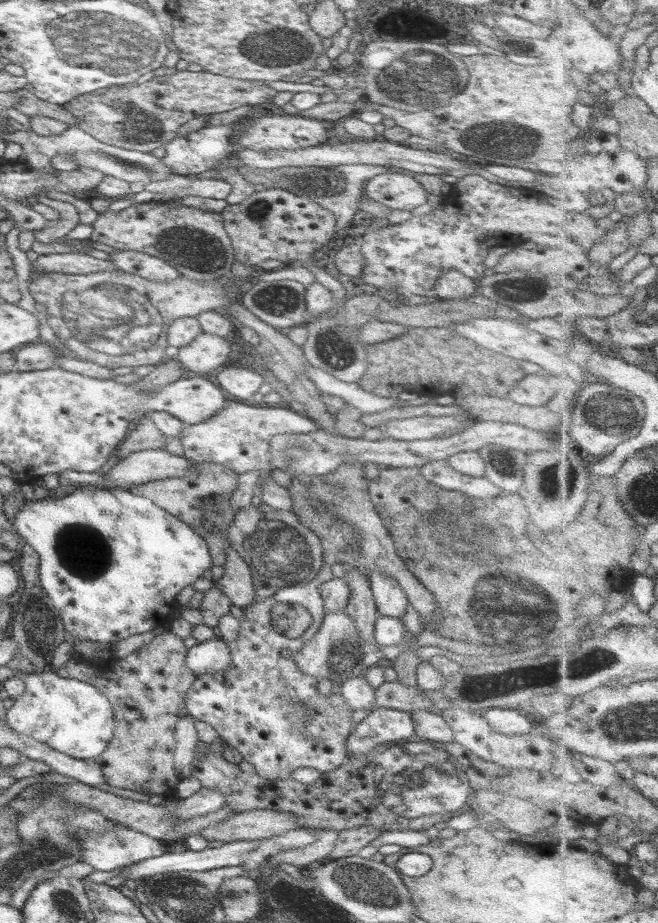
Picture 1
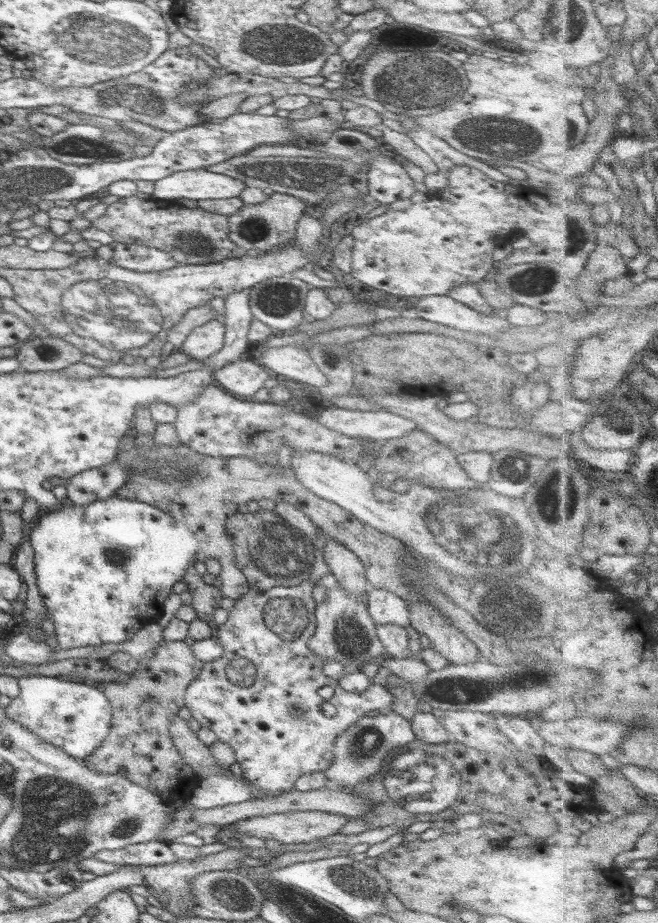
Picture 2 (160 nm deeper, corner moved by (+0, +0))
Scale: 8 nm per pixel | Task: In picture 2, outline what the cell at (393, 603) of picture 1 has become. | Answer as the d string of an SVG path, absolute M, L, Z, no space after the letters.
M370 588L365 597L366 612L375 626L393 624L405 628L410 624L406 602L393 593Z

